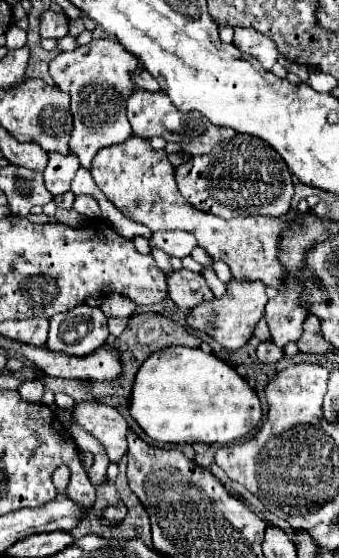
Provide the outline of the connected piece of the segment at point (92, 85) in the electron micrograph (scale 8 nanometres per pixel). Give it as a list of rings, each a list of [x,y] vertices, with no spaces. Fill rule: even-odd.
[[[92,39],[88,45],[60,53],[52,59],[50,77],[72,101],[74,131],[70,137],[70,151],[78,157],[80,167],[90,169],[98,149],[122,143],[132,135],[126,121],[126,99],[132,91],[130,71],[134,71],[138,63],[140,61],[132,53],[126,53],[116,39]]]

